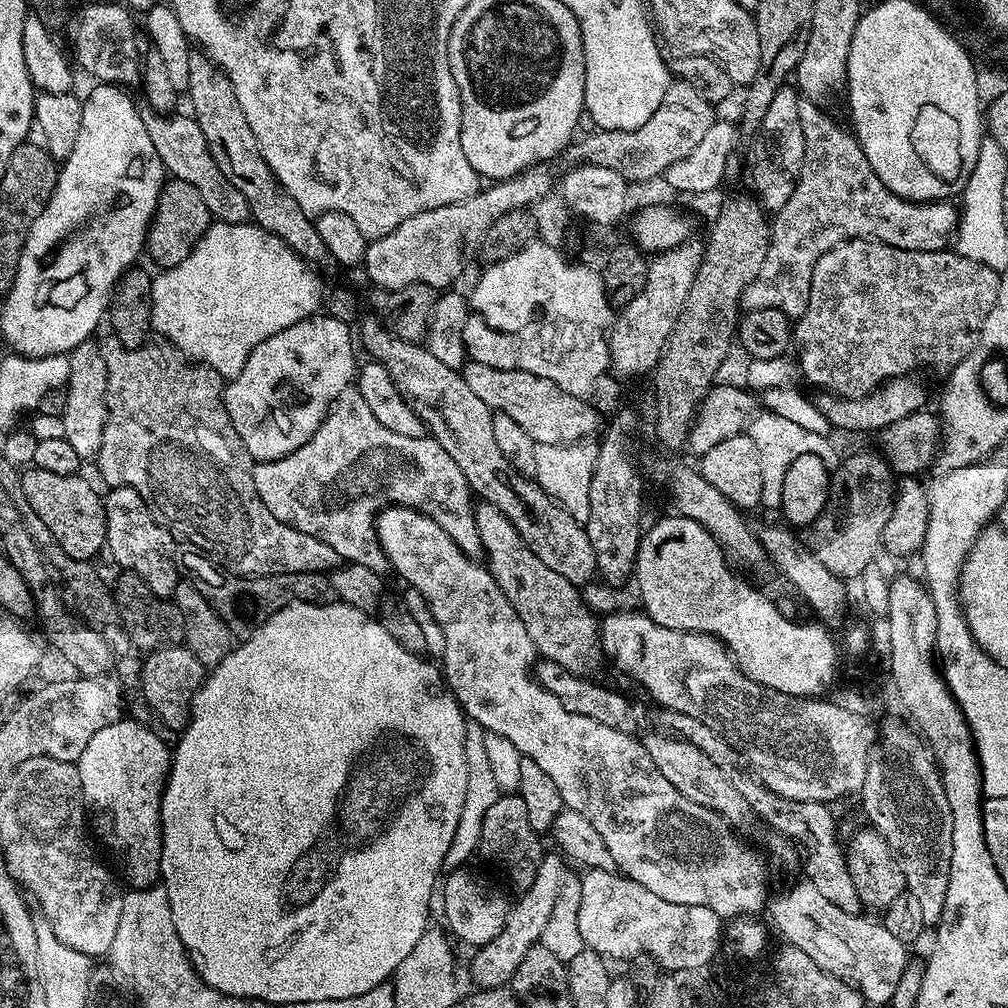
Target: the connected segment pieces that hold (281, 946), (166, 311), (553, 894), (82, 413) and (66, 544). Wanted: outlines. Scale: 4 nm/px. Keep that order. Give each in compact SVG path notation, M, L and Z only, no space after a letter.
M343 602L331 604L288 604L279 608L274 615L251 636L241 639L229 652L228 657L216 665L205 675L203 684L192 694L192 706L188 713L188 725L179 733L170 756L168 778L164 781L164 793L160 799L160 837L162 838L162 858L160 859L160 875L162 886L168 892L168 905L174 922L174 930L178 930L178 938L188 951L188 958L197 974L214 990L227 996L242 996L246 1000L264 1000L270 1006L288 1004L294 1006L298 1002L318 1002L319 1000L337 1000L338 998L354 998L374 990L374 986L391 981L398 966L406 959L406 954L414 950L418 938L430 927L428 907L432 904L432 887L442 876L443 859L454 841L454 832L462 815L463 802L466 797L466 730L468 720L466 713L456 701L456 695L448 689L441 669L432 664L431 659L406 650L386 634L379 619Z
M213 222L209 224L208 229L202 234L202 238L194 246L194 250L190 250L190 254L186 254L186 258L182 262L178 262L178 266L165 268L159 274L161 276L156 276L152 281L152 328L156 332L160 331L164 335L161 337L167 343L173 344L183 356L197 364L205 364L218 370L218 374L225 378L238 375L242 366L246 366L246 358L250 358L252 351L262 342L266 342L266 338L278 334L298 322L307 320L310 316L317 315L321 311L322 301L326 296L326 288L324 292L319 278L316 277L318 275L317 269L302 259L294 250L290 250L290 246L286 246L286 242L282 242L282 238L270 234L265 228L259 228L255 222L243 224Z
M545 855L532 883L534 890L521 895L524 897L509 907L506 926L502 926L502 934L498 934L498 938L490 942L479 945L476 956L470 962L470 968L481 989L505 987L511 981L514 970L518 970L522 958L526 958L526 950L540 943L540 936L546 930L546 922L550 922L550 914L554 914L554 902L558 900L558 890L564 885L566 875L565 861L559 855L556 856Z
M95 339L83 340L77 348L67 353L69 360L69 378L66 385L68 397L66 398L66 410L63 414L64 435L66 442L74 446L74 451L80 455L81 461L91 461L98 454L102 446L102 432L106 426L108 417L108 404L106 398L106 386L108 375L106 374L106 358L103 347L95 344Z
M28 466L20 472L22 491L29 502L30 508L35 514L46 524L46 527L52 534L54 539L66 550L71 558L89 560L99 552L103 553L106 548L106 510L104 509L104 501L101 493L96 493L92 489L92 484L88 480L83 480L83 475L67 476L66 474L49 474L48 471L42 470L35 466Z

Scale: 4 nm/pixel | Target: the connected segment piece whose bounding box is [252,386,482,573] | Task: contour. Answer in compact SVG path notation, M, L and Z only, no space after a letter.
M355 386L338 394L318 430L307 442L298 446L298 450L277 460L261 460L253 467L252 473L258 498L266 502L266 510L270 510L278 522L286 522L292 528L302 530L302 534L314 534L314 538L322 538L326 546L334 546L334 550L338 550L341 561L370 566L370 570L378 573L383 573L389 567L376 537L375 525L376 517L389 506L412 508L426 514L438 522L438 526L442 526L442 530L446 530L454 542L458 542L467 556L476 558L481 555L474 493L468 487L462 470L458 468L458 462L454 462L439 440L431 435L405 438L403 434L394 434L394 430L386 430L386 426L374 418L370 406L366 406L362 394Z

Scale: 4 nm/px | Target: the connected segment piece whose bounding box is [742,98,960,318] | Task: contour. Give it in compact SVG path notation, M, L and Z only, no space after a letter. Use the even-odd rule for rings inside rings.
M808 98L801 99L798 106L802 138L806 138L802 170L796 179L794 194L786 198L786 206L782 206L782 210L775 213L771 221L766 262L762 262L762 270L758 270L754 282L746 286L742 301L745 309L777 308L789 318L799 318L810 302L810 282L814 266L818 258L822 258L822 254L826 254L834 246L847 240L865 239L880 240L902 250L938 252L949 247L960 222L960 213L955 203L903 200L898 194L882 186L882 178L878 178L878 174L870 170L870 162L866 162L866 154L862 154L862 146L855 135L845 125L844 129L830 113L823 112L820 107L819 103Z

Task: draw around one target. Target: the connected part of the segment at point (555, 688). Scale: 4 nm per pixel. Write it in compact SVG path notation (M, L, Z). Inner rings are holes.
M540 658L534 665L534 675L542 687L550 690L550 694L554 694L554 698L558 698L558 702L562 702L566 710L570 710L570 714L582 714L582 718L594 718L594 722L602 726L611 726L614 730L622 730L622 734L635 737L651 729L648 727L652 724L652 712L642 701L627 700L622 693L615 692L604 684L595 684L594 681L587 680L584 674L565 672L558 662Z

